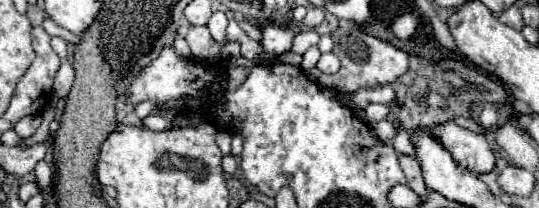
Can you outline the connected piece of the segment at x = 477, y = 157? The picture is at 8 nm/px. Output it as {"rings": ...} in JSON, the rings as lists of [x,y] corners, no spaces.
{"rings":[[[453,120],[431,124],[427,134],[439,140],[453,160],[471,172],[491,172],[495,168],[495,154],[483,134],[461,128]]]}

